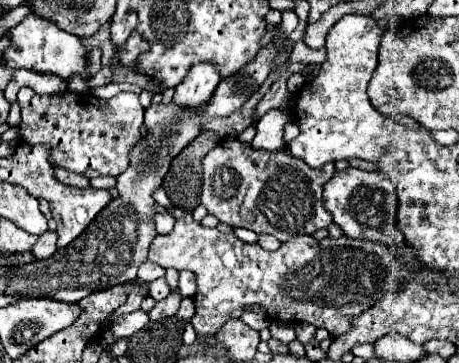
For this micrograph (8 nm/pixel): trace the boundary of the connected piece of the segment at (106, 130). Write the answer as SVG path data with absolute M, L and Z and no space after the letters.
M21 88L17 95L17 101L21 106L21 138L27 144L49 144L51 146L51 162L53 166L61 166L65 170L83 174L87 178L95 176L119 176L129 166L129 148L137 144L141 138L139 128L143 124L143 106L139 104L139 96L131 92L121 92L115 98L103 100L95 96L77 96L75 92L65 90L51 96L41 96L31 88Z

